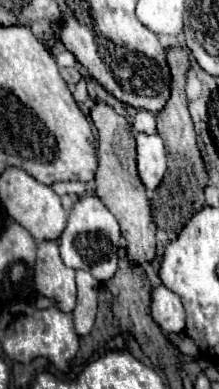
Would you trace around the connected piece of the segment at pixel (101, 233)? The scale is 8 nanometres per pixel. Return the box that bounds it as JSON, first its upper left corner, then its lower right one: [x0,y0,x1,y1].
[58,195,120,281]

